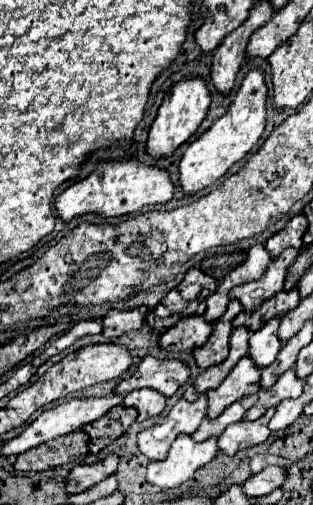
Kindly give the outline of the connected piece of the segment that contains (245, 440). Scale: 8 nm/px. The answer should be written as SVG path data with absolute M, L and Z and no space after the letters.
M267 410L267 414L263 414L259 420L255 422L237 422L225 428L225 432L219 436L219 450L225 452L227 456L235 456L239 450L263 444L271 432L267 428L271 416L275 414L275 410Z

